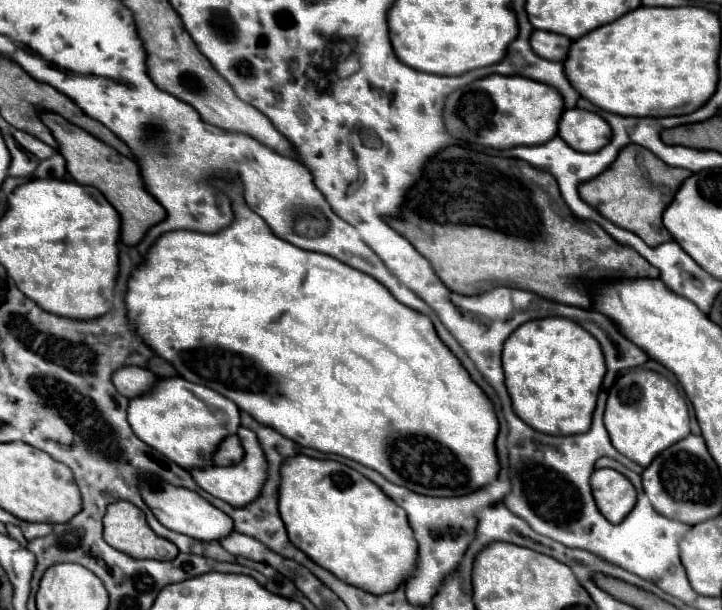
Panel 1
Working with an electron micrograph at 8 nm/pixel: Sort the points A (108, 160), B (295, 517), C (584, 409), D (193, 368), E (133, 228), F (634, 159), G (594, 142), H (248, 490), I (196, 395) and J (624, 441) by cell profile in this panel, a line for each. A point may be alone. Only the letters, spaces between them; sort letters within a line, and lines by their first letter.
A E
B
C
D
F
G
H
I
J

